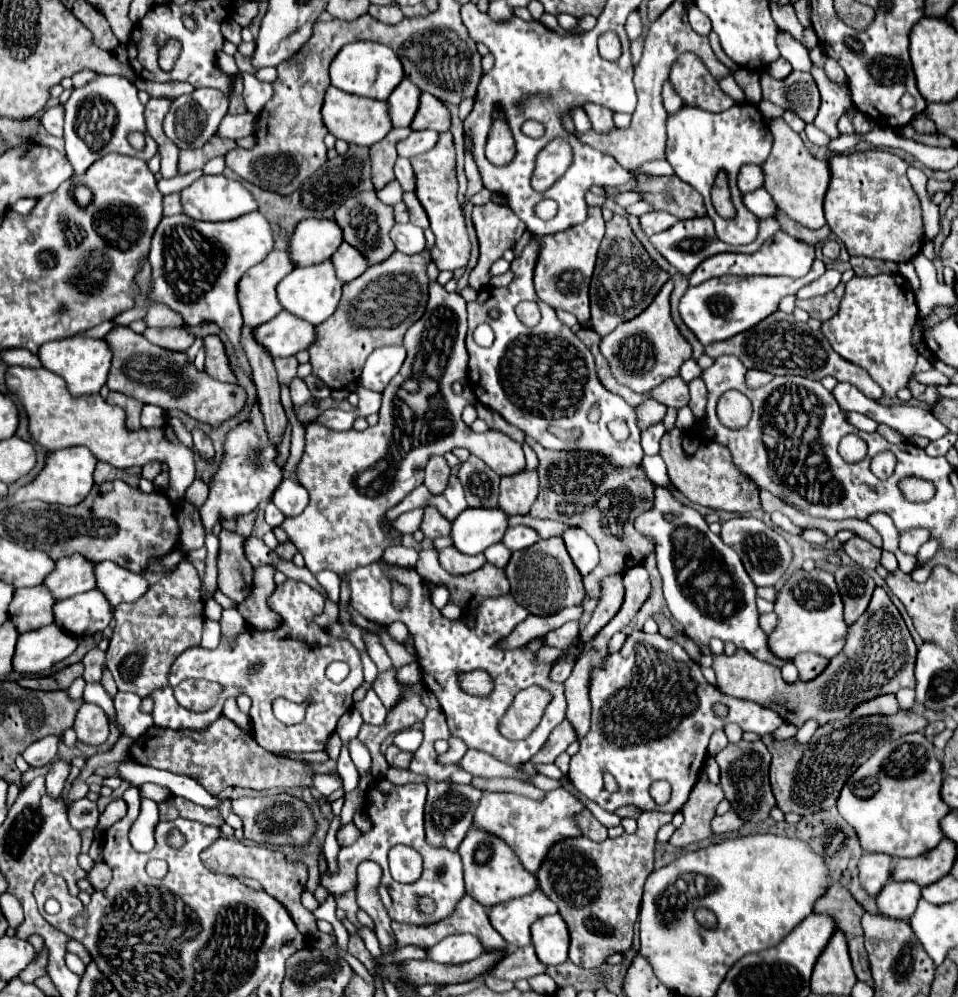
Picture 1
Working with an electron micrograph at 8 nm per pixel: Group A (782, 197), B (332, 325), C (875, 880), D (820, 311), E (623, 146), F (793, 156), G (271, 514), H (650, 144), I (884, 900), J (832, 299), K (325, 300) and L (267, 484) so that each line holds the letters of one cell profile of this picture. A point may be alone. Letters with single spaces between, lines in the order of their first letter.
A F
B
C
D J
E H
G
I
K
L

